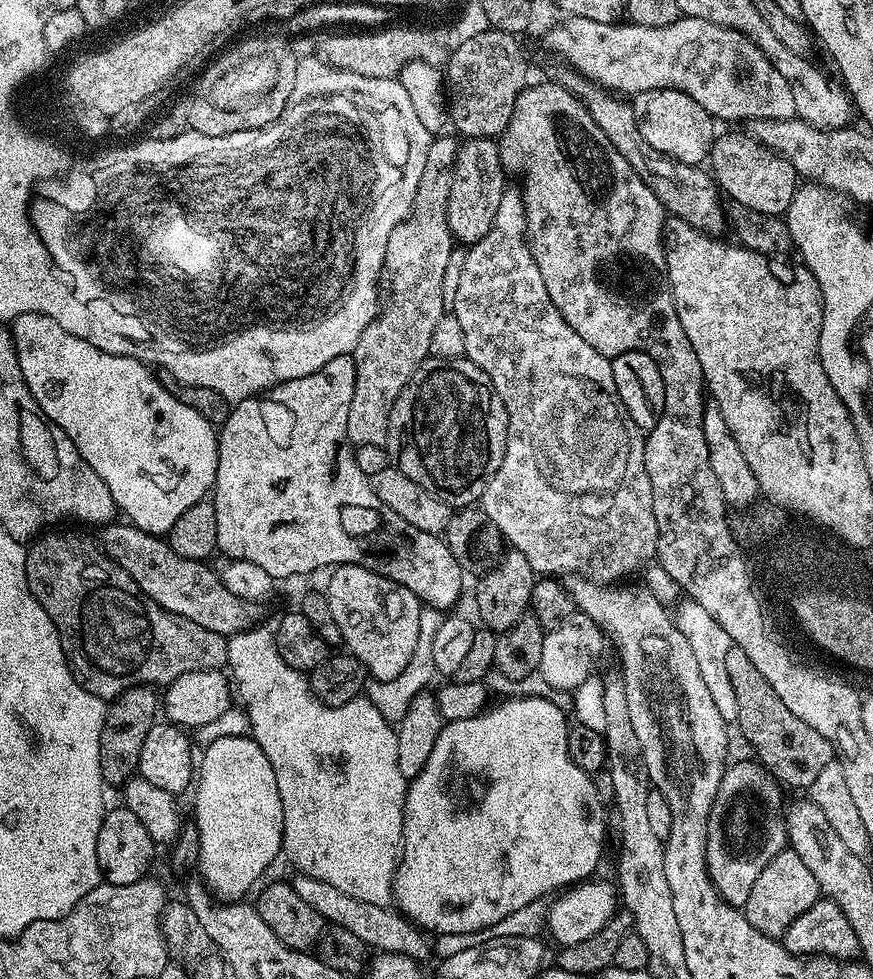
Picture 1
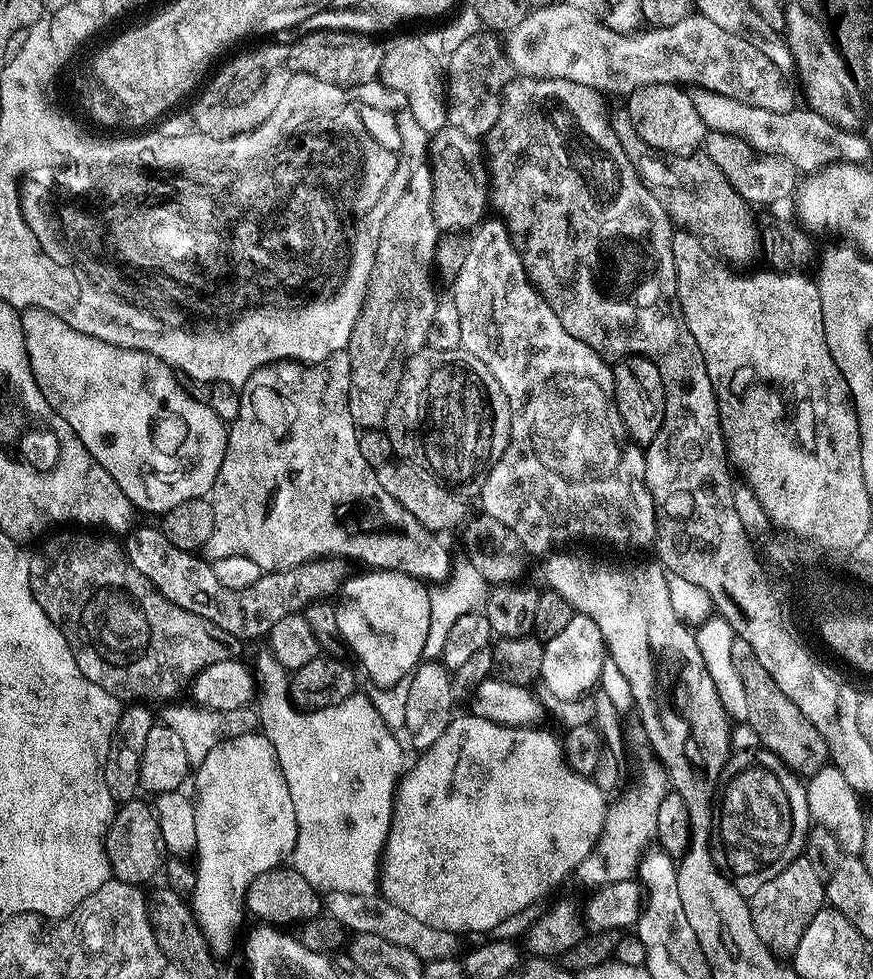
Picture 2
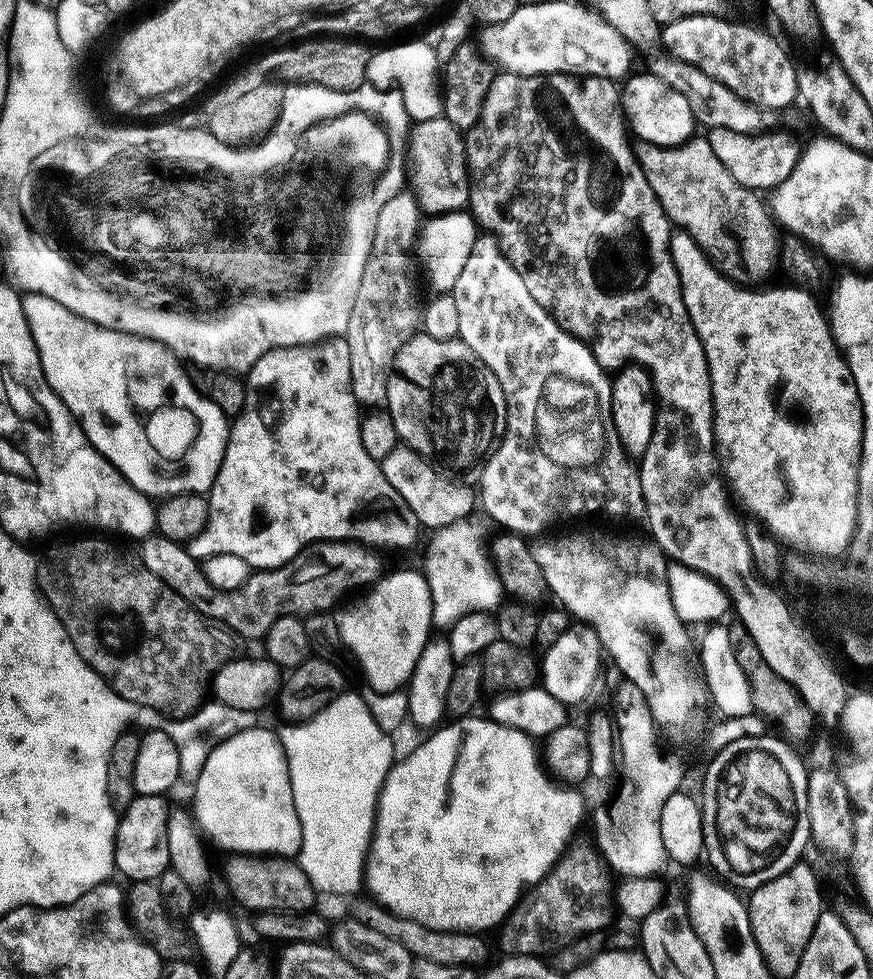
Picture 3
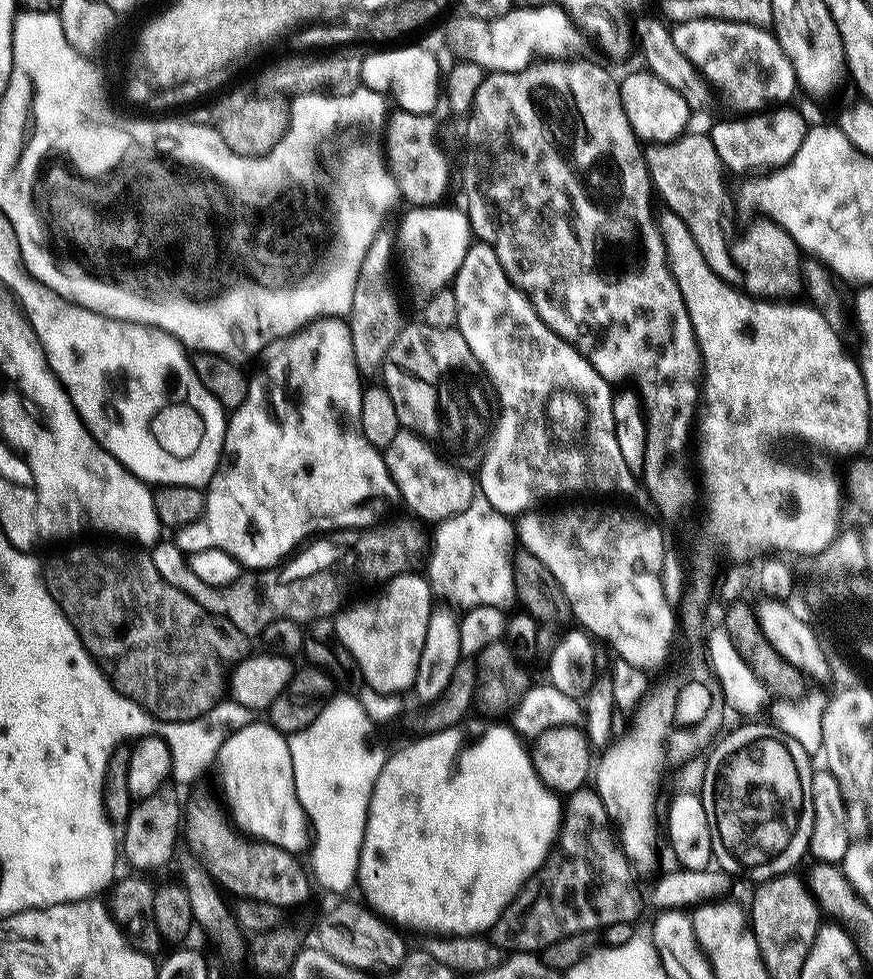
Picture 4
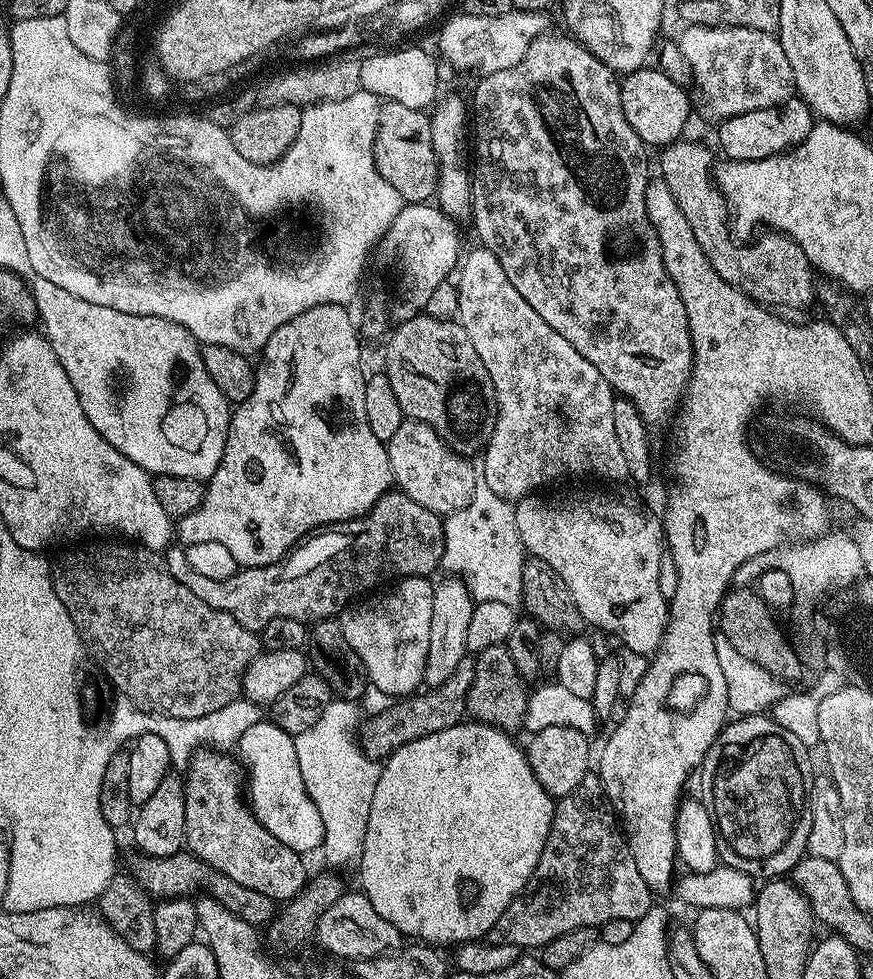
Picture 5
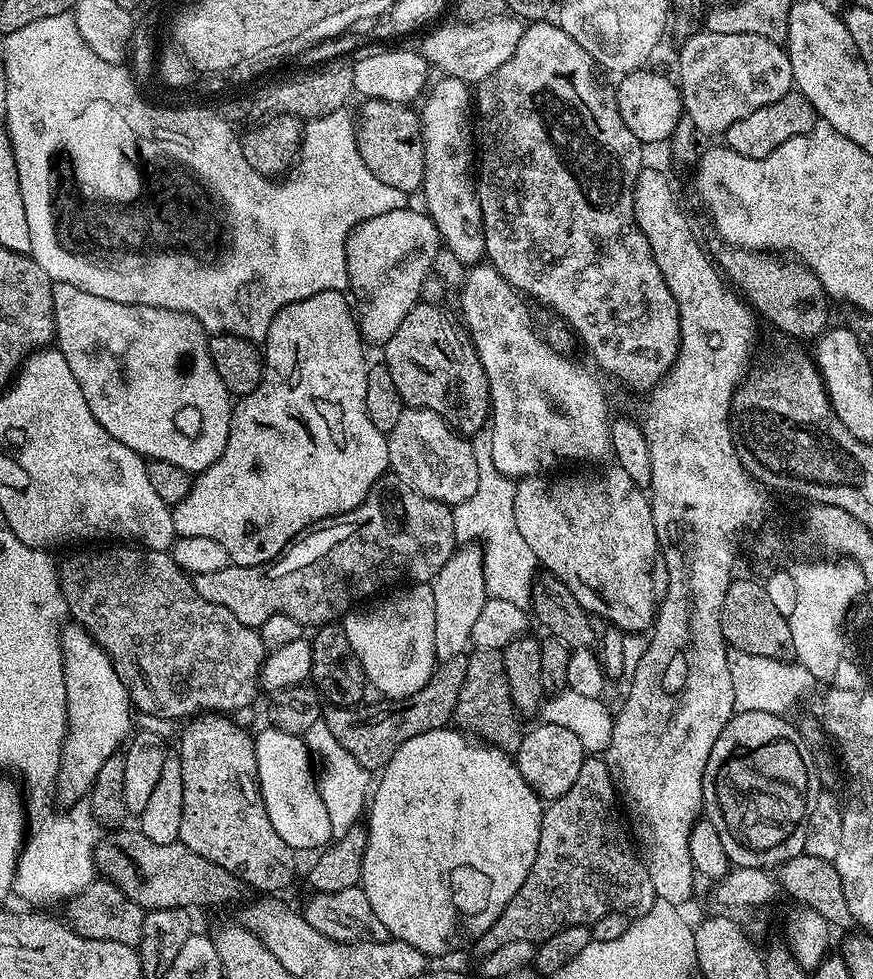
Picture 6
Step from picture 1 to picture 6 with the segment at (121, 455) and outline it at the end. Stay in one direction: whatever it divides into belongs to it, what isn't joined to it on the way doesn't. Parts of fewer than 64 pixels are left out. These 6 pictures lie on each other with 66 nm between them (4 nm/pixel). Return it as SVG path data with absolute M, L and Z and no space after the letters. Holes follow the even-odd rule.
M53 283L52 301L54 302L54 322L56 323L55 347L66 358L66 362L86 398L86 406L90 406L90 414L94 414L94 418L98 418L102 430L106 430L106 434L118 438L118 442L122 442L122 446L130 446L130 450L134 450L148 460L170 462L174 466L182 466L182 470L193 474L205 472L222 454L222 450L226 450L226 438L232 421L234 400L226 390L226 386L214 366L212 355L208 349L210 336L204 331L199 320L195 316L178 310L166 310L158 306L127 304L126 302L98 298L98 294L86 294L86 290L78 290L78 286L69 284Z

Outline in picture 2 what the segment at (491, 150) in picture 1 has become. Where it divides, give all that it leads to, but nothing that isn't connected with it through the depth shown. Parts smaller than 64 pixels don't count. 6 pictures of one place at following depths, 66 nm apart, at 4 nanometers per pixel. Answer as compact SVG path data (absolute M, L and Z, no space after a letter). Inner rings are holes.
M455 130L441 131L436 139L431 141L430 152L433 157L434 155L440 156L447 147L447 157L438 157L436 164L440 168L448 167L448 176L446 180L437 179L435 181L432 215L435 217L437 225L440 226L444 225L444 222L450 221L454 228L467 229L466 231L475 229L483 221L486 214L484 210L487 211L490 200L487 165L481 159L480 161L470 161L472 154L479 155L481 153L481 145L473 137L461 136Z

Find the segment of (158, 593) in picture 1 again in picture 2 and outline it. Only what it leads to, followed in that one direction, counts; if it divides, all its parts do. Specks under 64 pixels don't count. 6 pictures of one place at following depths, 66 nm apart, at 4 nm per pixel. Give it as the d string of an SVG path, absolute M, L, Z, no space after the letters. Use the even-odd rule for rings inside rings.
M159 527L138 528L127 537L129 540L126 557L134 570L138 570L138 574L142 574L148 579L166 599L174 602L174 606L182 606L182 610L188 610L190 614L196 614L203 620L210 621L213 628L219 630L228 638L237 636L240 640L256 640L259 636L260 639L267 637L268 632L274 626L274 622L278 622L278 618L303 613L308 605L324 602L335 597L339 593L341 584L350 575L350 569L348 569L350 564L347 559L317 558L308 560L305 564L299 564L297 568L286 568L278 572L264 572L258 578L258 582L254 582L254 586L250 586L246 590L226 590L212 577L212 565L207 559L186 550L178 550L164 537L163 531Z

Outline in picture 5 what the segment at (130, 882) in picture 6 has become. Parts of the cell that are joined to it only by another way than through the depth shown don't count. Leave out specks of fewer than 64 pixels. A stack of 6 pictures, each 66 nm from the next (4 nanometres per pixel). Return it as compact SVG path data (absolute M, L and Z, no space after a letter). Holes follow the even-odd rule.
M181 850L173 856L146 856L137 855L137 860L132 864L131 879L135 880L149 897L191 897L193 894L210 894L226 910L230 910L235 916L240 916L245 922L253 926L267 926L278 915L277 905L266 894L258 894L256 890L250 890L246 886L238 886L232 878L226 878L226 874L215 872L212 867L199 860L187 850Z

